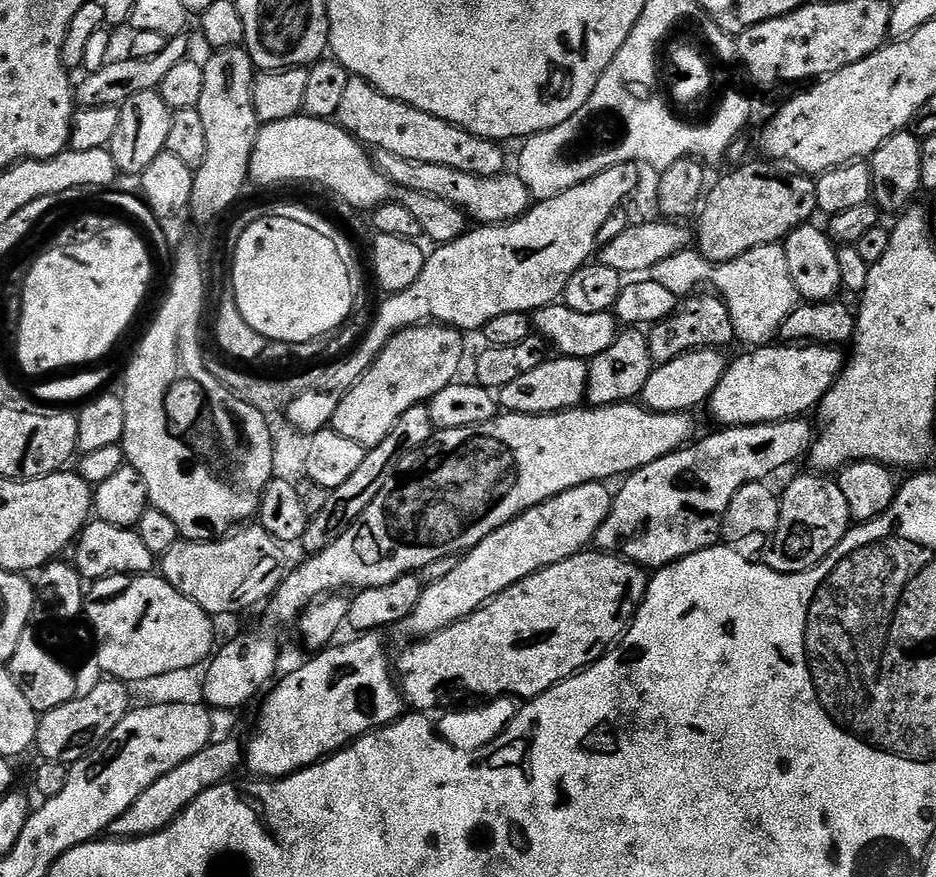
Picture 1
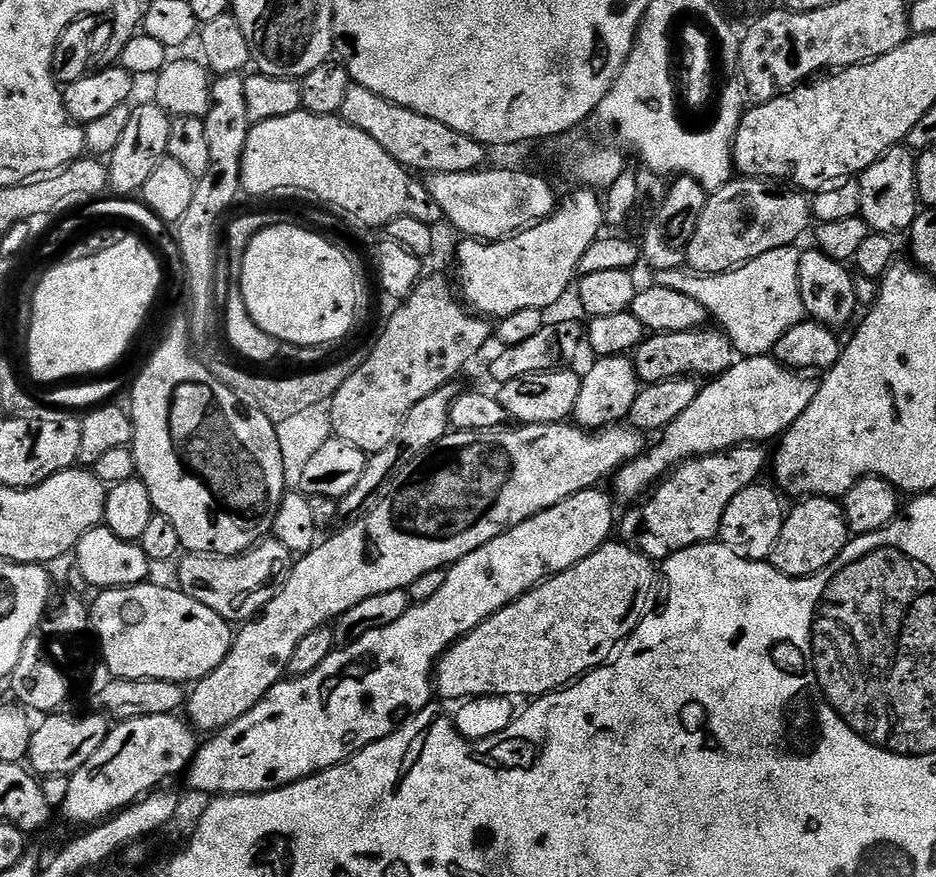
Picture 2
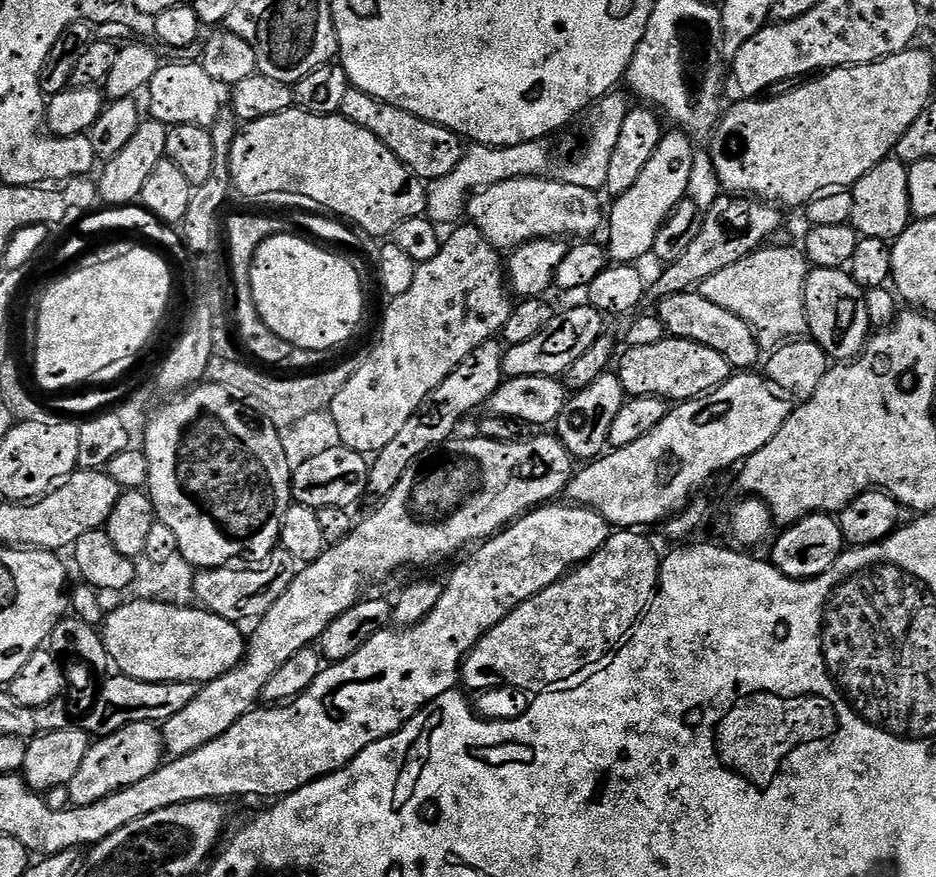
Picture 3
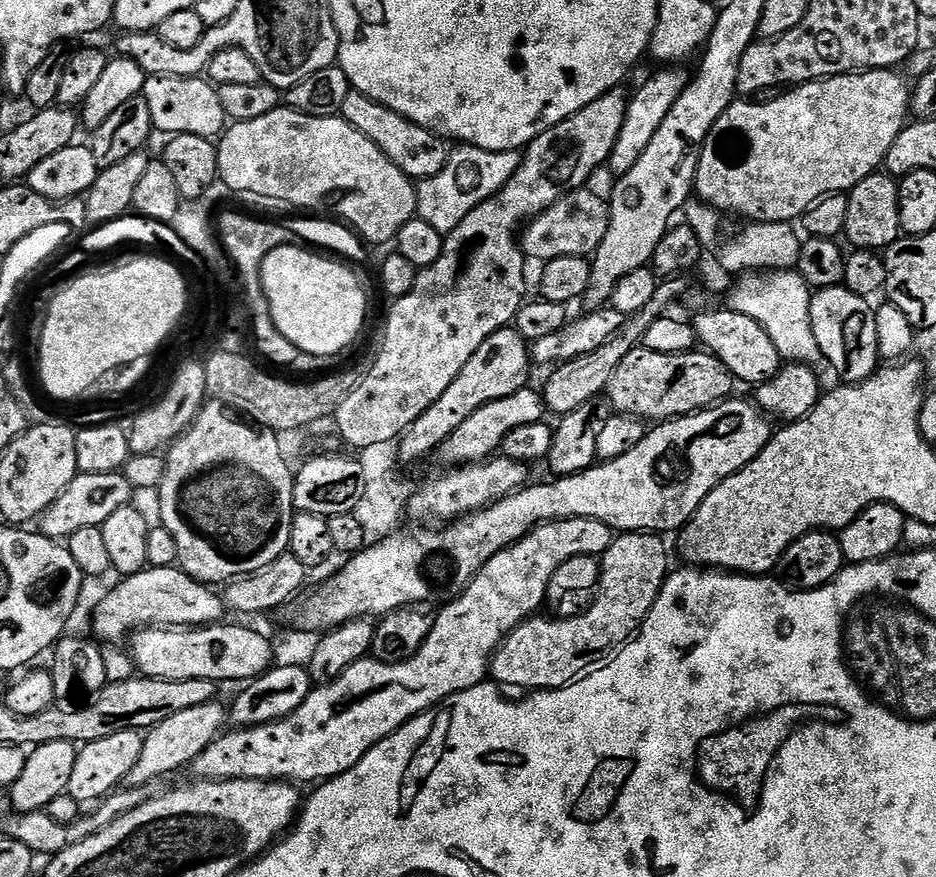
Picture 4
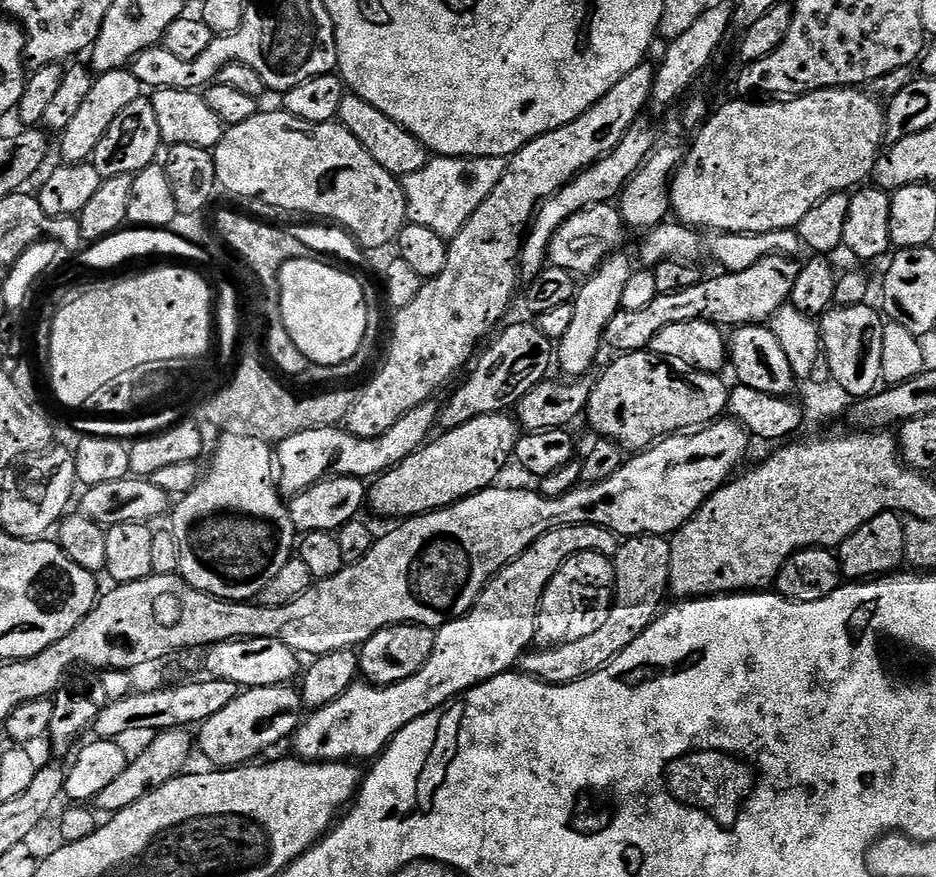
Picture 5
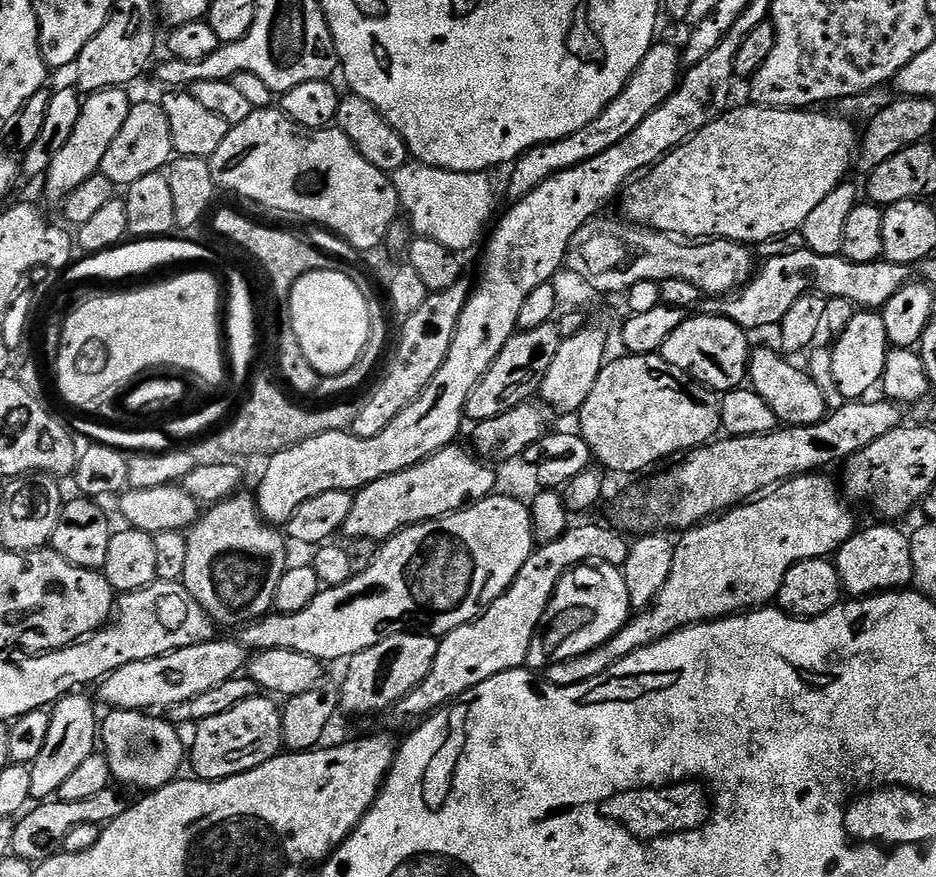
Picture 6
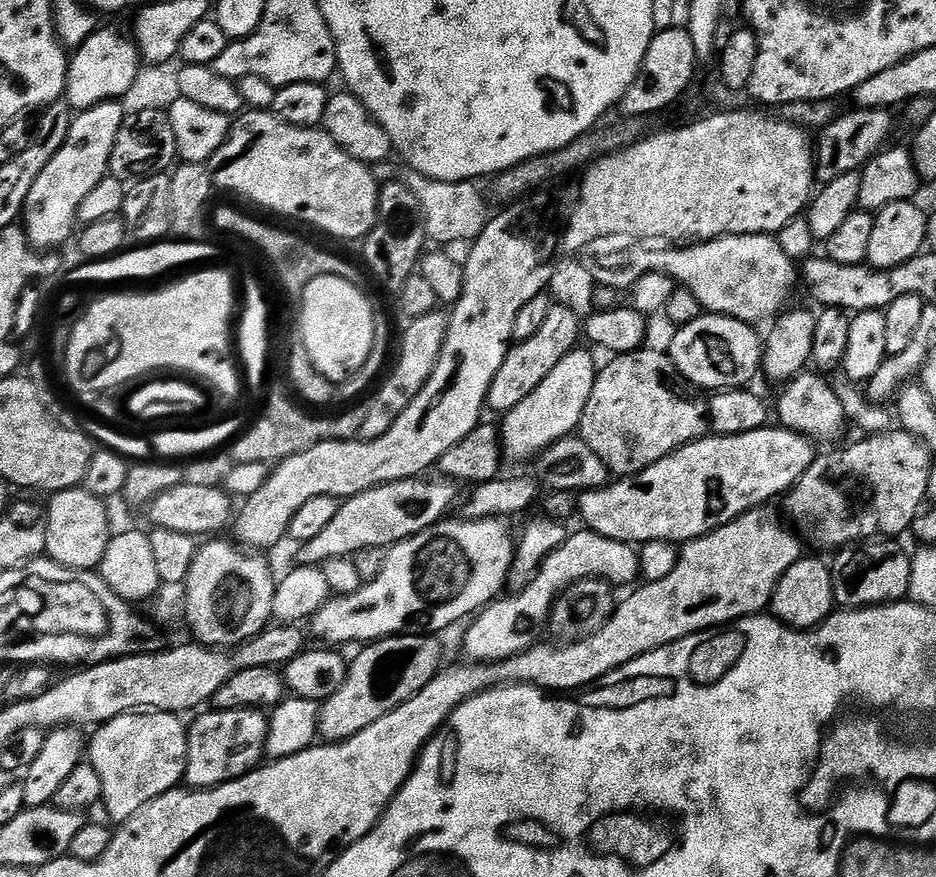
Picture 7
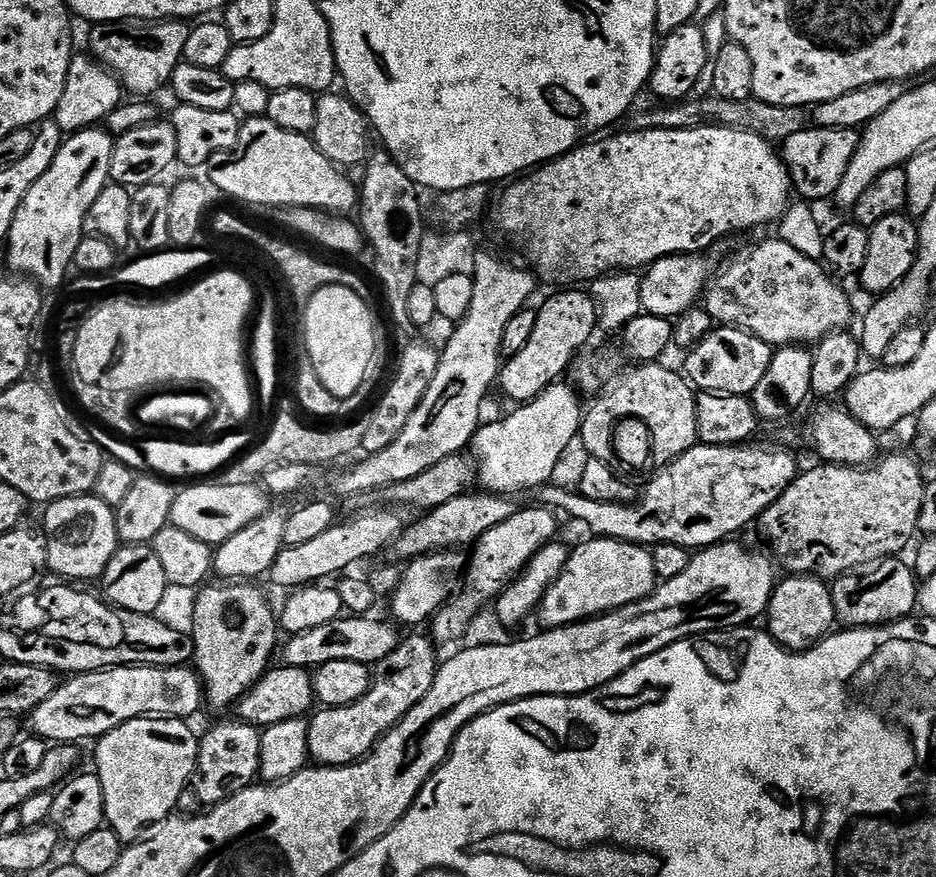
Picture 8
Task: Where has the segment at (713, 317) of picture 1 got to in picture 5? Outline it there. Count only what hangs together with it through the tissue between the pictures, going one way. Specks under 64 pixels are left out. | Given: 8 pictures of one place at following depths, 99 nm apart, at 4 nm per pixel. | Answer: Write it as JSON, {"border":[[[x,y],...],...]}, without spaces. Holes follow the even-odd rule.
{"border":[[[645,350],[643,352],[626,352],[615,357],[616,361],[601,374],[600,377],[595,377],[592,385],[592,393],[588,399],[586,409],[586,421],[597,433],[597,437],[613,440],[615,444],[627,450],[629,453],[635,454],[644,451],[645,448],[651,448],[653,444],[661,441],[666,436],[675,436],[677,434],[687,433],[689,430],[699,430],[712,423],[713,420],[719,420],[727,413],[728,410],[728,394],[730,391],[729,385],[724,385],[724,376],[714,372],[699,372],[694,366],[690,366],[681,360],[668,360],[665,356],[659,356],[654,351]]]}

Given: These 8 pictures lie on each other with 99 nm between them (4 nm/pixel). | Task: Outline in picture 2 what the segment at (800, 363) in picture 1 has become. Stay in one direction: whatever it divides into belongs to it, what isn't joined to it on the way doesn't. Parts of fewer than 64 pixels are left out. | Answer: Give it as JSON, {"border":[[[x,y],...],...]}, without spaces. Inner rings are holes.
{"border":[[[771,355],[737,359],[736,365],[730,371],[709,379],[701,387],[694,402],[690,402],[690,406],[686,406],[686,410],[682,410],[682,414],[678,414],[678,418],[674,418],[674,422],[670,422],[667,428],[663,429],[664,441],[661,444],[656,444],[653,448],[651,445],[643,454],[633,457],[632,460],[616,469],[614,473],[614,479],[616,479],[615,499],[617,501],[632,500],[628,502],[639,501],[649,489],[659,484],[677,464],[683,464],[684,461],[690,460],[694,456],[708,456],[712,452],[725,452],[726,449],[733,448],[735,444],[754,444],[768,442],[764,440],[772,439],[775,441],[795,420],[802,418],[802,410],[806,410],[806,406],[810,406],[816,393],[817,381],[811,380],[808,376],[811,375],[779,364],[772,359]]]}

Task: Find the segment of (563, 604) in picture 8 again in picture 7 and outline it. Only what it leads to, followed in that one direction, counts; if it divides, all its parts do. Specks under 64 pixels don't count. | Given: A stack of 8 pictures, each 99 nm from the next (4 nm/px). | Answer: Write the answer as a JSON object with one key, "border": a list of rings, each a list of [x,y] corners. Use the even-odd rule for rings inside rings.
{"border":[[[589,530],[581,531],[573,531],[568,540],[562,542],[558,550],[554,550],[554,554],[546,557],[535,578],[521,592],[501,595],[467,625],[469,628],[464,636],[464,652],[469,656],[469,661],[497,664],[500,660],[531,648],[541,639],[540,631],[545,631],[557,598],[577,580],[595,578],[619,586],[640,576],[640,554],[633,545],[600,537],[598,533]]]}

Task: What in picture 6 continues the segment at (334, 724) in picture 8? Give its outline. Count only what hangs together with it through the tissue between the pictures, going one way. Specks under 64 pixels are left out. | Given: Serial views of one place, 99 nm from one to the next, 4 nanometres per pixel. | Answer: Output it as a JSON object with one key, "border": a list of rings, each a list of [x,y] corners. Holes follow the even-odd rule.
{"border":[[[415,630],[393,632],[347,661],[348,673],[339,685],[340,707],[352,716],[395,709],[430,674],[440,640]]]}

